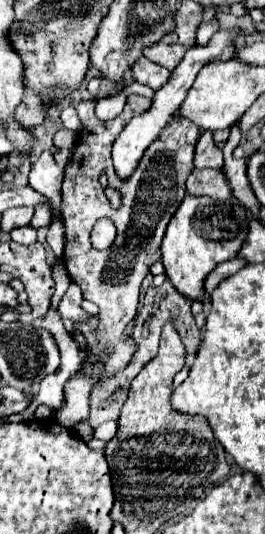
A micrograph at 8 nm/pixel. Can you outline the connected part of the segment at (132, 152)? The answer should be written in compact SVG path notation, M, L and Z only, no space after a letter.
M218 31L218 33L214 33L214 37L210 39L208 45L204 45L204 47L194 45L194 47L184 55L182 63L172 71L168 83L154 91L154 99L152 99L150 109L144 111L142 115L136 115L136 117L124 127L124 131L118 135L118 139L114 141L114 147L112 147L114 171L116 171L116 175L118 175L122 181L126 181L126 179L136 171L136 167L138 167L142 155L144 155L146 149L148 149L148 145L152 145L152 141L160 135L160 131L164 129L164 125L176 115L176 109L180 107L180 101L184 101L188 89L192 87L192 81L194 81L196 75L198 75L198 71L200 71L204 65L208 65L208 63L232 59L232 37L236 37L236 35L240 35L240 33L236 33L236 31L232 31L232 33L228 33L228 31Z

